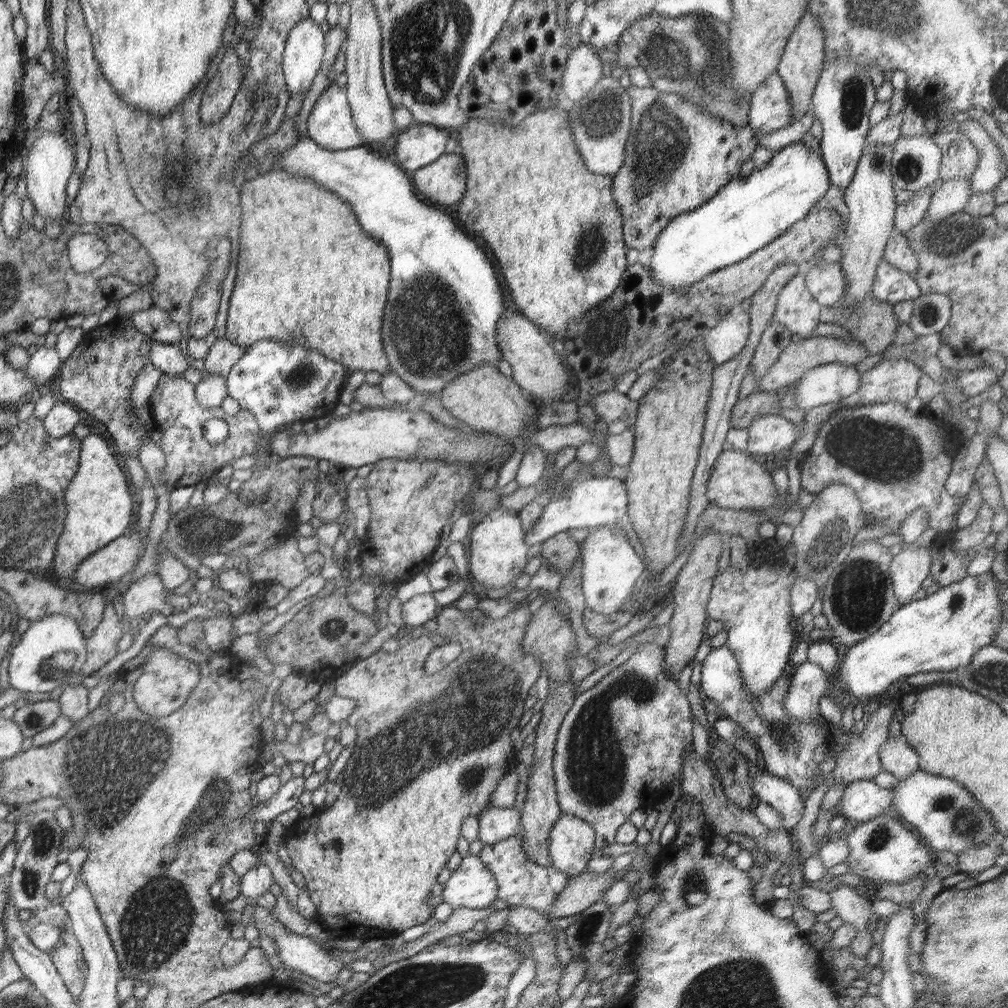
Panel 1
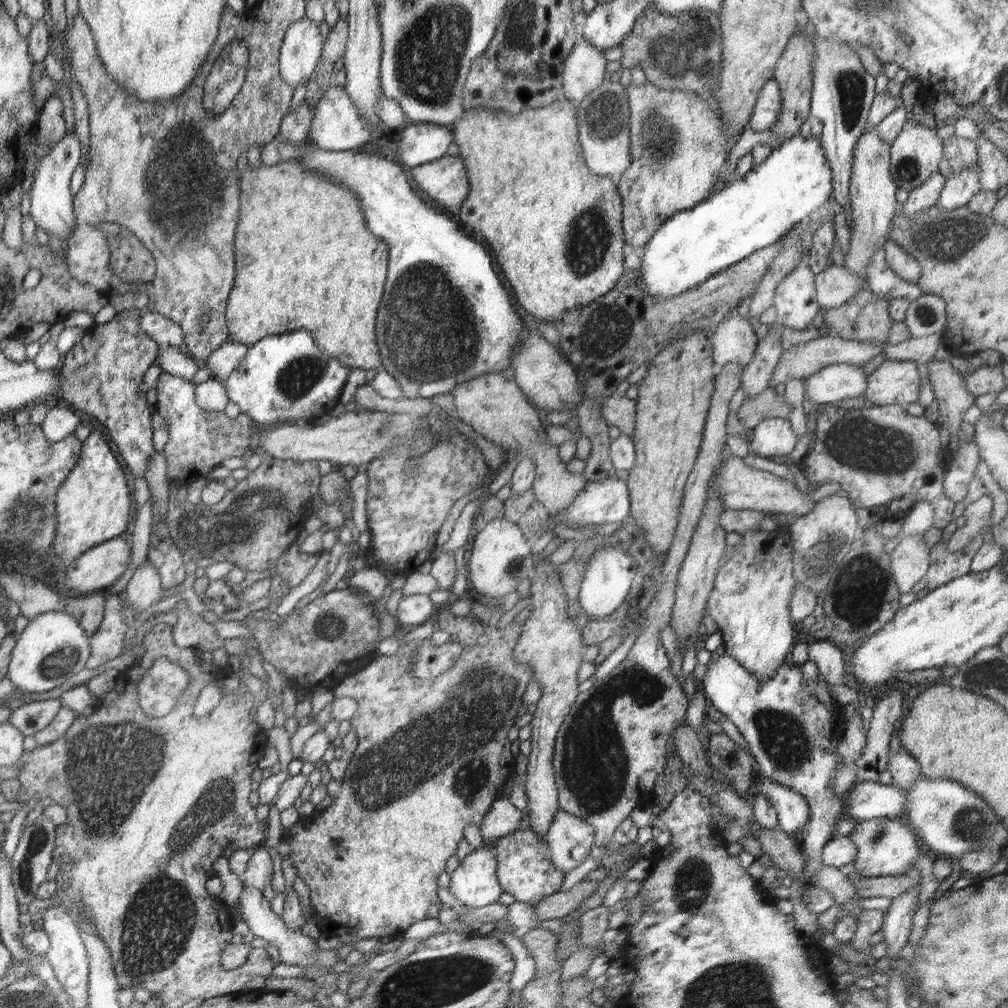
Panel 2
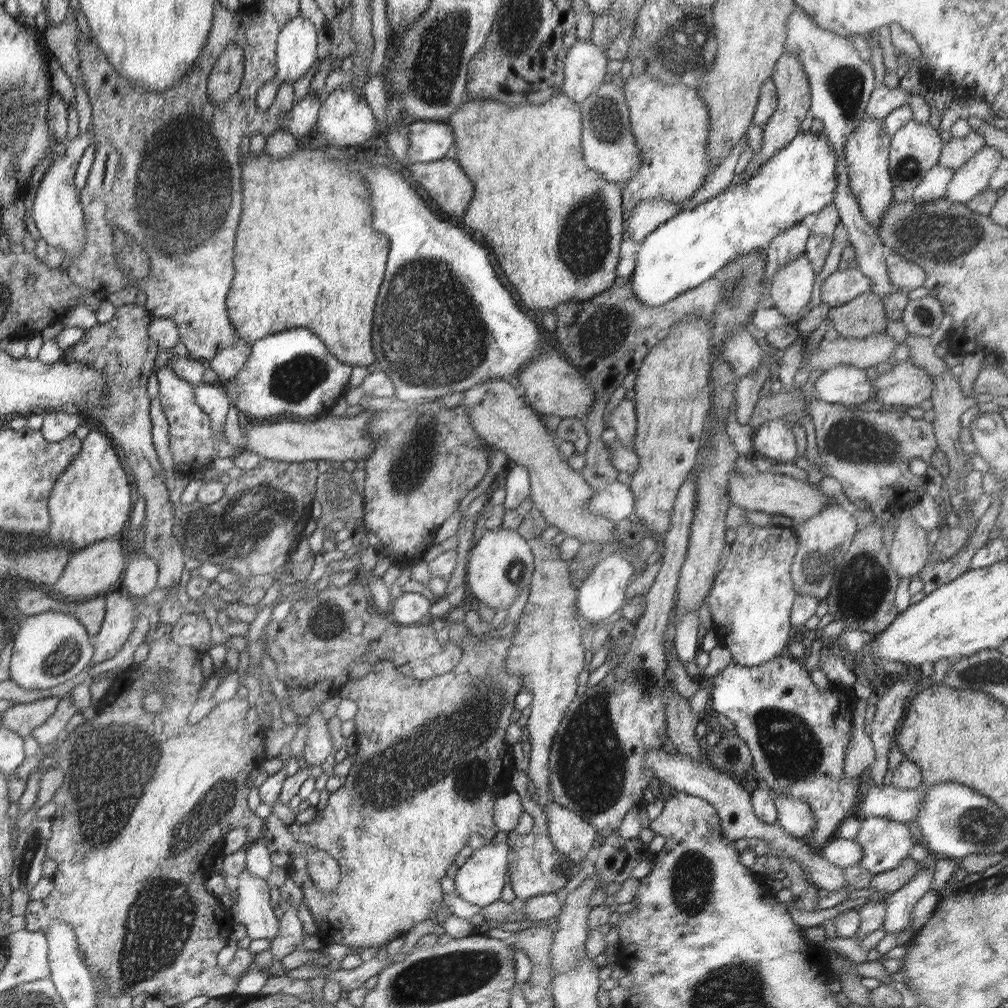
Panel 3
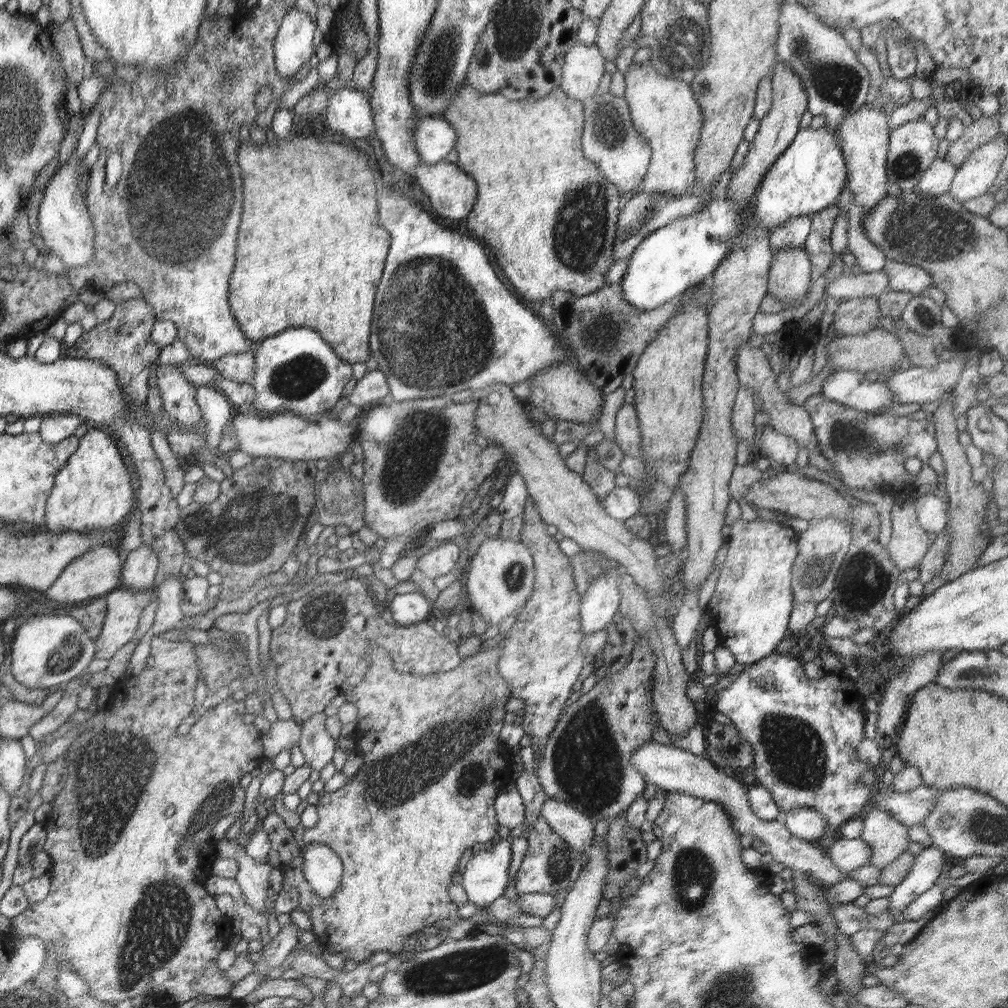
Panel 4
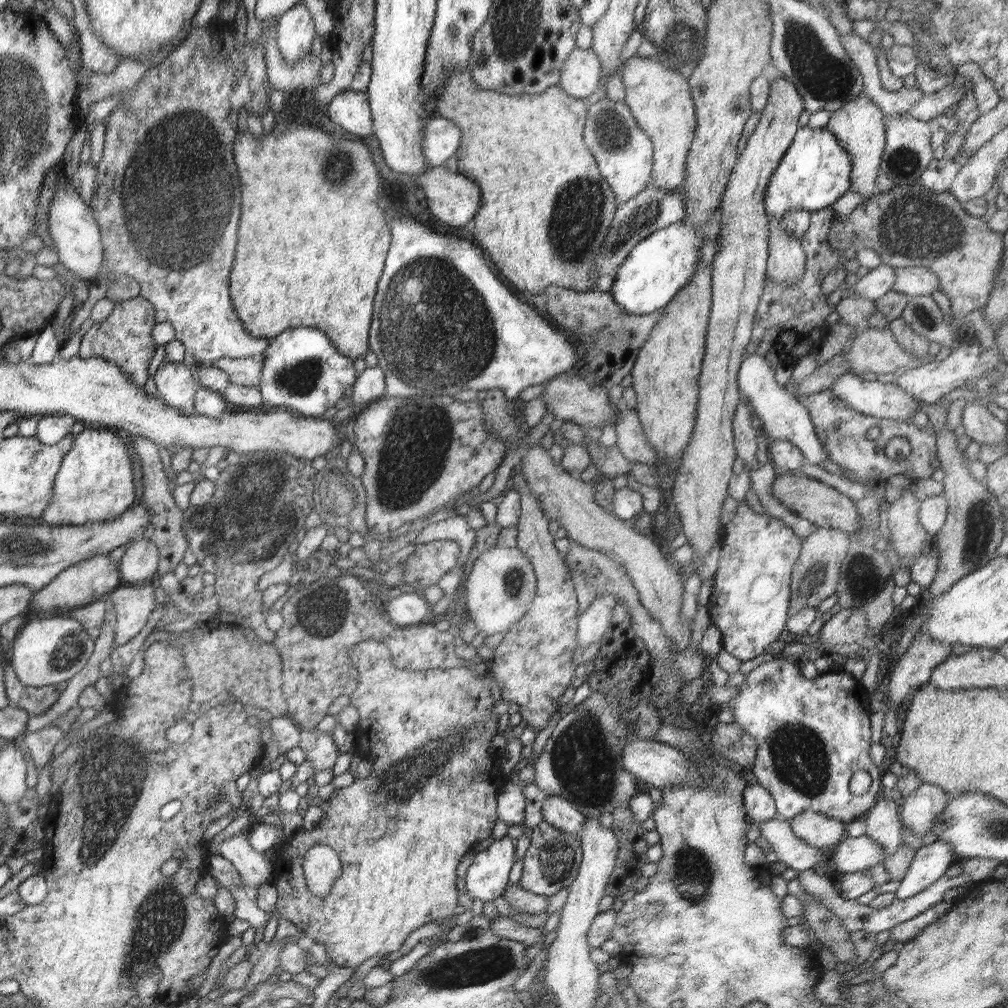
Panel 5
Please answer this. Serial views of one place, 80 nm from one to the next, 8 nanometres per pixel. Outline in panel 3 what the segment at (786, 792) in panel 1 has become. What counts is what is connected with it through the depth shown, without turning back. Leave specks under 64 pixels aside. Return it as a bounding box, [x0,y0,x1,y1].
[773,794,817,839]

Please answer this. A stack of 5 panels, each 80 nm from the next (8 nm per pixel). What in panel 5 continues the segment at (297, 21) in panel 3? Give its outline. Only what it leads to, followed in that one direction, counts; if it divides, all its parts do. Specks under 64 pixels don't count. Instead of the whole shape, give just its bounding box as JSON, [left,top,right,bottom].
[276,2,317,64]

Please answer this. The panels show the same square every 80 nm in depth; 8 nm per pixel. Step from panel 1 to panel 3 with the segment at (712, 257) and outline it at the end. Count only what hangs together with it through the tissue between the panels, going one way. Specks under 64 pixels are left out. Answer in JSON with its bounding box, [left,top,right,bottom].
[630,131,837,306]

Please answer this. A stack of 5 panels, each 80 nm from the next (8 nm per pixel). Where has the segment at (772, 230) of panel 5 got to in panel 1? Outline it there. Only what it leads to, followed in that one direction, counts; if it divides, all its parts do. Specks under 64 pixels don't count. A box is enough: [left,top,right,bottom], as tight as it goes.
[771,267,822,339]

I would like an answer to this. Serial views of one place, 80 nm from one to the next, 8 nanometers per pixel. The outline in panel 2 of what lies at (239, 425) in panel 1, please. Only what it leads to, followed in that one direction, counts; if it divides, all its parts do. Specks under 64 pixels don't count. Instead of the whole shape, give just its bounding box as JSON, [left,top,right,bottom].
[152,371,258,484]

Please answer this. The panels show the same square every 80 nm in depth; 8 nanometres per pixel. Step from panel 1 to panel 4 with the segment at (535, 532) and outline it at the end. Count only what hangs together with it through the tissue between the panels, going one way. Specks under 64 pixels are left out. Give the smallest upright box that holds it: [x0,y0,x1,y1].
[599,486,640,521]

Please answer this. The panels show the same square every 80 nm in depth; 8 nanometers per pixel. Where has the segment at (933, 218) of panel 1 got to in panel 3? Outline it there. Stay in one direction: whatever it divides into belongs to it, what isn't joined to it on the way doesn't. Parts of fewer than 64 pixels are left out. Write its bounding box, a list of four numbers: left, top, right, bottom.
[945,146,1002,202]

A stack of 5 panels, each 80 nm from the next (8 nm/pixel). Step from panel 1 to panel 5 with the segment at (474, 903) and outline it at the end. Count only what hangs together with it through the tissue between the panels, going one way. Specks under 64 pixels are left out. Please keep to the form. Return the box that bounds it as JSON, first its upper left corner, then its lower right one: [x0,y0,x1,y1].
[464,835,516,902]

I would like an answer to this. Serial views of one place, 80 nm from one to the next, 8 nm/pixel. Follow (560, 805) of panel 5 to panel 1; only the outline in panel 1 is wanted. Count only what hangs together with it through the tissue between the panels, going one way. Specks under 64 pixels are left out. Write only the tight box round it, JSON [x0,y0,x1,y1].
[548,813,596,876]

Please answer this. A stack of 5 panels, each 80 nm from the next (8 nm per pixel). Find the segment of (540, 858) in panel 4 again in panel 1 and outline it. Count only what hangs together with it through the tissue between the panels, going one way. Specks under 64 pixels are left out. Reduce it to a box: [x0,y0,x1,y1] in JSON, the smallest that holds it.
[479,834,568,920]

